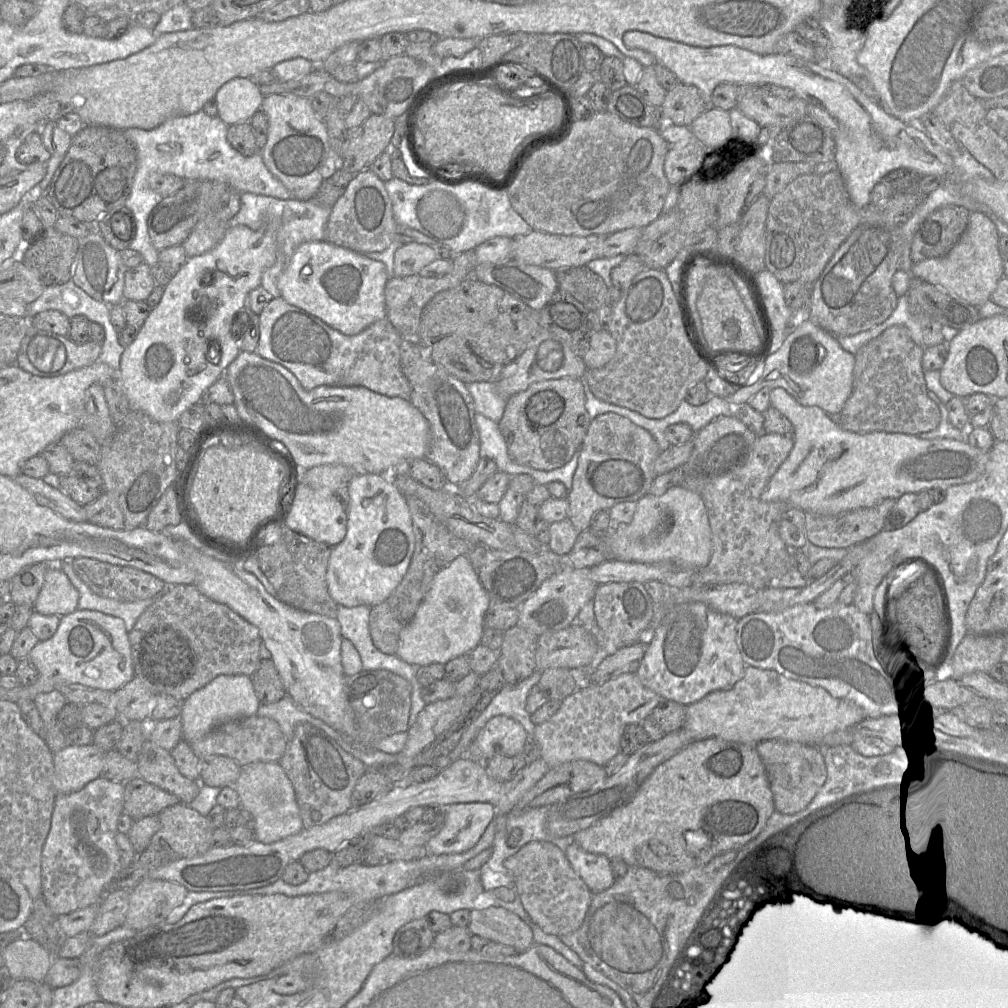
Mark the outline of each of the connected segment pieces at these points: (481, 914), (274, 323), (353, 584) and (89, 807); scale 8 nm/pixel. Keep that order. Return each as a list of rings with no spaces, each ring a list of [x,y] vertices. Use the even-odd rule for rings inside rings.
[[[503,907],[470,910],[468,929],[472,935],[511,946],[518,952],[535,944],[531,927]]]
[[[282,297],[273,298],[259,316],[259,341],[255,352],[288,369],[306,390],[321,385],[336,387],[363,386],[388,397],[408,399],[411,386],[404,375],[400,360],[400,345],[403,337],[384,318],[356,335],[344,335],[324,323],[318,317],[287,303]]]
[[[357,475],[347,489],[347,532],[343,541],[332,547],[327,588],[339,606],[374,607],[391,595],[408,570],[415,549],[412,519],[406,497],[387,475]]]
[[[102,776],[90,781],[76,792],[57,794],[51,827],[41,857],[42,897],[54,915],[59,916],[88,906],[97,906],[106,895],[110,883],[122,871],[116,834],[118,819],[123,814],[123,803],[123,783]]]

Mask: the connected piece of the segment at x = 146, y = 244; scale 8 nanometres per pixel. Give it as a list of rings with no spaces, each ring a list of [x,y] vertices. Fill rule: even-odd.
[[[203,110],[188,115],[174,116],[156,128],[145,130],[127,129],[125,135],[131,139],[138,151],[138,166],[132,189],[125,205],[136,219],[136,235],[130,248],[141,253],[143,262],[150,267],[159,261],[159,251],[152,244],[148,231],[148,217],[163,197],[149,186],[152,175],[173,174],[186,180],[201,180],[225,183],[232,190],[269,196],[277,199],[292,199],[291,193],[266,167],[259,154],[244,156],[228,142],[228,125],[219,117],[211,117]]]

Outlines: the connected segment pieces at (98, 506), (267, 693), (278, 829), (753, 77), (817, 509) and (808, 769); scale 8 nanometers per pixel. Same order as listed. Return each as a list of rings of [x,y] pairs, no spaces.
[[[103,492],[91,504],[84,506],[86,522],[116,531],[124,530],[124,516],[116,501]]]
[[[271,659],[260,660],[251,680],[256,696],[262,704],[276,703],[286,696],[283,682]]]
[[[254,762],[242,767],[239,778],[234,783],[241,807],[248,810],[255,819],[255,840],[270,844],[300,832],[303,827],[293,785],[279,762]]]
[[[631,30],[623,35],[628,48],[642,49],[655,57],[677,77],[678,81],[698,89],[708,107],[715,87],[729,83],[740,88],[773,84],[788,88],[794,96],[808,104],[821,107],[828,115],[824,127],[833,138],[835,164],[840,173],[850,201],[856,208],[870,202],[874,185],[895,169],[907,169],[918,175],[949,177],[954,172],[953,158],[936,145],[919,126],[908,125],[888,114],[878,103],[866,96],[853,81],[829,65],[818,61],[804,61],[781,53],[758,54],[734,45],[697,47]]]
[[[785,389],[770,391],[770,404],[793,425],[794,446],[787,459],[772,476],[761,499],[785,502],[805,513],[836,516],[859,508],[874,506],[884,499],[898,499],[906,493],[920,493],[935,488],[947,489],[979,479],[989,460],[989,451],[971,446],[966,440],[934,438],[925,440],[903,433],[871,432],[859,434],[842,429],[817,406],[799,404]]]
[[[764,740],[754,745],[767,772],[775,810],[794,814],[805,808],[826,780],[827,771],[820,748],[784,740]]]

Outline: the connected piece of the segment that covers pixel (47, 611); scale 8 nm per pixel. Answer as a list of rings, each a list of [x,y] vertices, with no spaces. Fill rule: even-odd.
[[[49,568],[33,612],[42,615],[65,616],[78,609],[79,593],[60,569]]]

